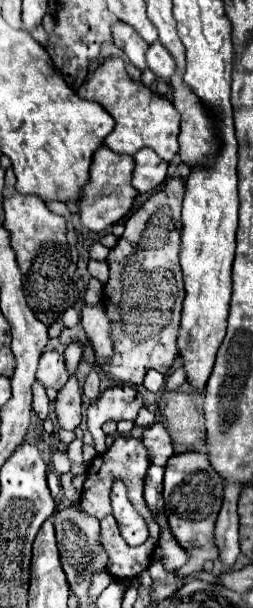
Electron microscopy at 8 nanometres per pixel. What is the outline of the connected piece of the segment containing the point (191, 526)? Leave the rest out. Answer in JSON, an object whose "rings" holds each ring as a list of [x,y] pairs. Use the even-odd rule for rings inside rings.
{"rings":[[[183,452],[173,454],[165,466],[165,482],[163,482],[163,498],[165,498],[165,514],[169,520],[171,534],[177,544],[185,548],[189,554],[187,564],[175,570],[177,576],[189,576],[193,572],[203,570],[205,560],[217,560],[219,550],[215,546],[213,528],[223,502],[223,482],[219,474],[211,468],[207,454],[199,452]]]}

